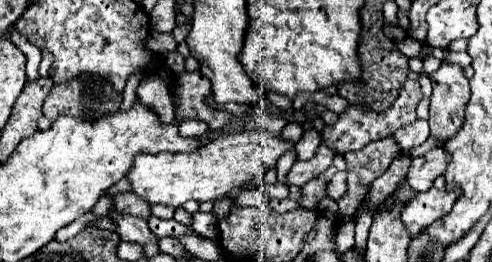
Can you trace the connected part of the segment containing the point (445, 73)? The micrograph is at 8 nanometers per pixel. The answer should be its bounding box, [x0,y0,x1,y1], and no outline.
[430,60,470,140]

